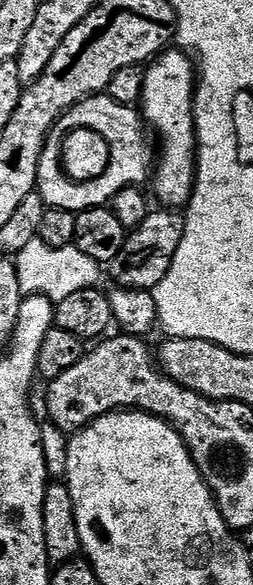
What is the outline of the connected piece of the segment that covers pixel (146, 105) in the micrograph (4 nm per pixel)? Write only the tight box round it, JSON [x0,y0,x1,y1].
[138,51,196,210]

